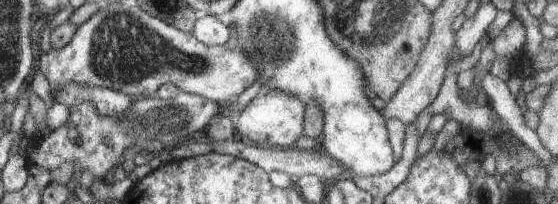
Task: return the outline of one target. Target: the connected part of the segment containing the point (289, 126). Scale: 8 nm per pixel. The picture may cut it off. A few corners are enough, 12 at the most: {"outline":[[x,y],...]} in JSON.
{"outline":[[263,91],[235,116],[240,137],[290,148],[303,135],[305,105]]}

